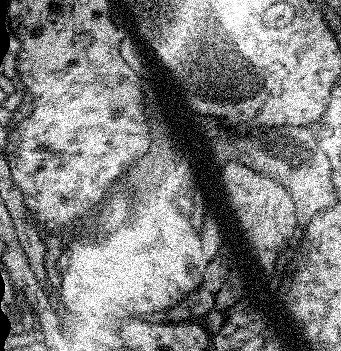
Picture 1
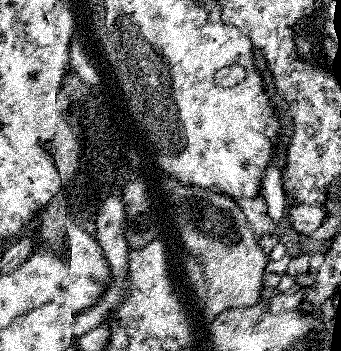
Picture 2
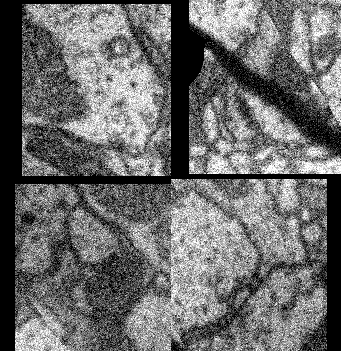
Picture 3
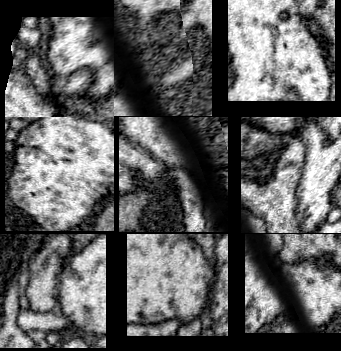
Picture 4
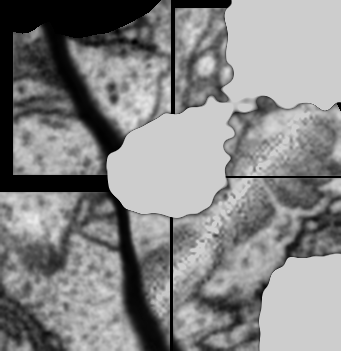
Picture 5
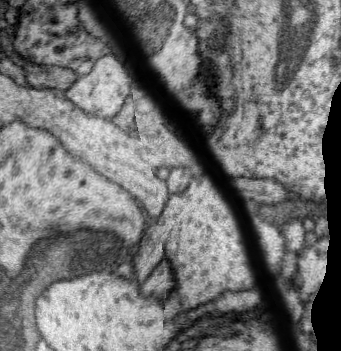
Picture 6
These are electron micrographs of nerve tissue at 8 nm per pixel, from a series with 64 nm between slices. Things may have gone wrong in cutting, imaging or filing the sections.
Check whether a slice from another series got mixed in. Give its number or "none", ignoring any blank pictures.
none

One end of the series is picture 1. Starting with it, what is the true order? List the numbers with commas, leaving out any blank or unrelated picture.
1, 2, 3, 4, 5, 6

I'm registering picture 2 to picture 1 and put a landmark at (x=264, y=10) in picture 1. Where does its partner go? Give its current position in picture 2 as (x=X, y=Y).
(x=219, y=68)

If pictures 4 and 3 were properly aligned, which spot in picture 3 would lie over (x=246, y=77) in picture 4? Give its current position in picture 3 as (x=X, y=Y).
(x=83, y=102)

